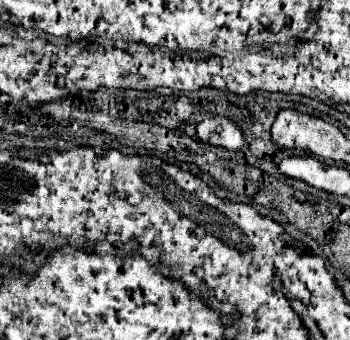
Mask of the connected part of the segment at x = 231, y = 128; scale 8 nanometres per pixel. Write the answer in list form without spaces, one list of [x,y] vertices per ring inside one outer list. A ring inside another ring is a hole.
[[[207,116],[197,124],[197,136],[199,140],[205,140],[213,146],[223,146],[231,152],[241,150],[245,144],[243,130],[227,116]]]

